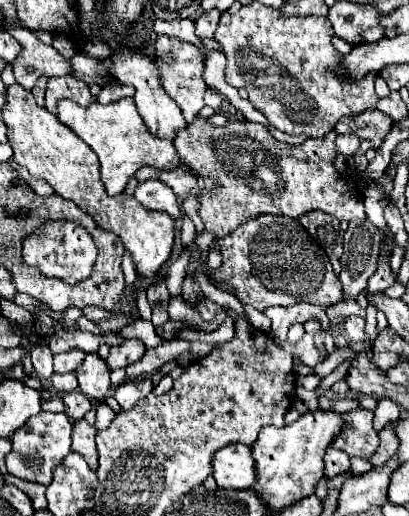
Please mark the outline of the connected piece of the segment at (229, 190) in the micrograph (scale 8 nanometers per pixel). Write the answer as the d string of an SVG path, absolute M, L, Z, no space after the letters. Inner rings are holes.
M196 117L192 125L188 125L184 131L178 131L178 137L174 139L176 151L180 159L194 169L198 175L204 177L206 189L218 187L220 191L202 195L200 197L200 209L198 215L206 225L206 231L210 231L214 237L224 237L232 233L240 223L260 215L260 213L272 213L272 215L286 215L286 217L300 217L308 211L324 211L330 213L336 219L342 221L354 221L366 217L364 211L364 195L358 187L358 181L354 181L350 175L342 175L336 167L334 161L338 157L334 139L338 133L332 129L326 137L320 139L306 139L302 145L288 145L282 141L276 141L268 129L260 123L248 123L248 121L228 121L222 127L212 127L206 119Z

